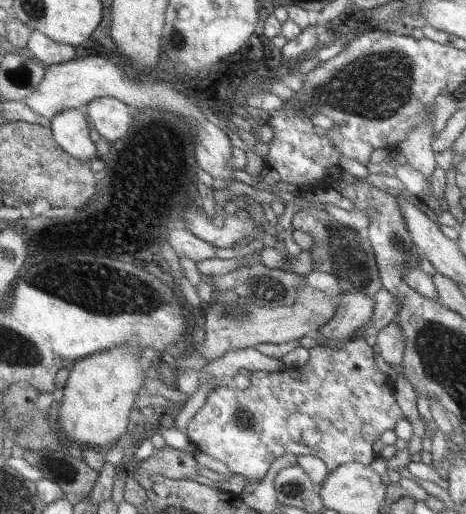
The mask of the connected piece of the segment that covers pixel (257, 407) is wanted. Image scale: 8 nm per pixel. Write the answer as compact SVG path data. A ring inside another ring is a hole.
M354 337L346 345L341 345L341 347L337 347L337 349L331 349L323 345L312 347L309 349L308 361L300 368L288 368L283 369L281 372L274 373L252 372L250 387L246 387L246 389L238 389L234 386L224 384L223 387L219 387L215 391L210 392L210 395L207 395L204 405L196 412L196 415L188 421L185 433L197 445L197 449L202 450L206 455L210 455L210 457L214 459L218 459L218 461L222 461L232 473L246 477L251 485L259 482L265 476L268 467L274 459L280 457L283 453L293 453L297 455L310 454L319 457L327 465L330 472L338 466L350 462L370 465L370 463L375 460L372 444L378 441L382 433L394 429L396 422L400 418L408 419L403 415L400 406L396 403L393 394L395 390L394 382L390 377L387 377L380 371L376 362L374 362L374 355L372 346L367 344L363 337Z

